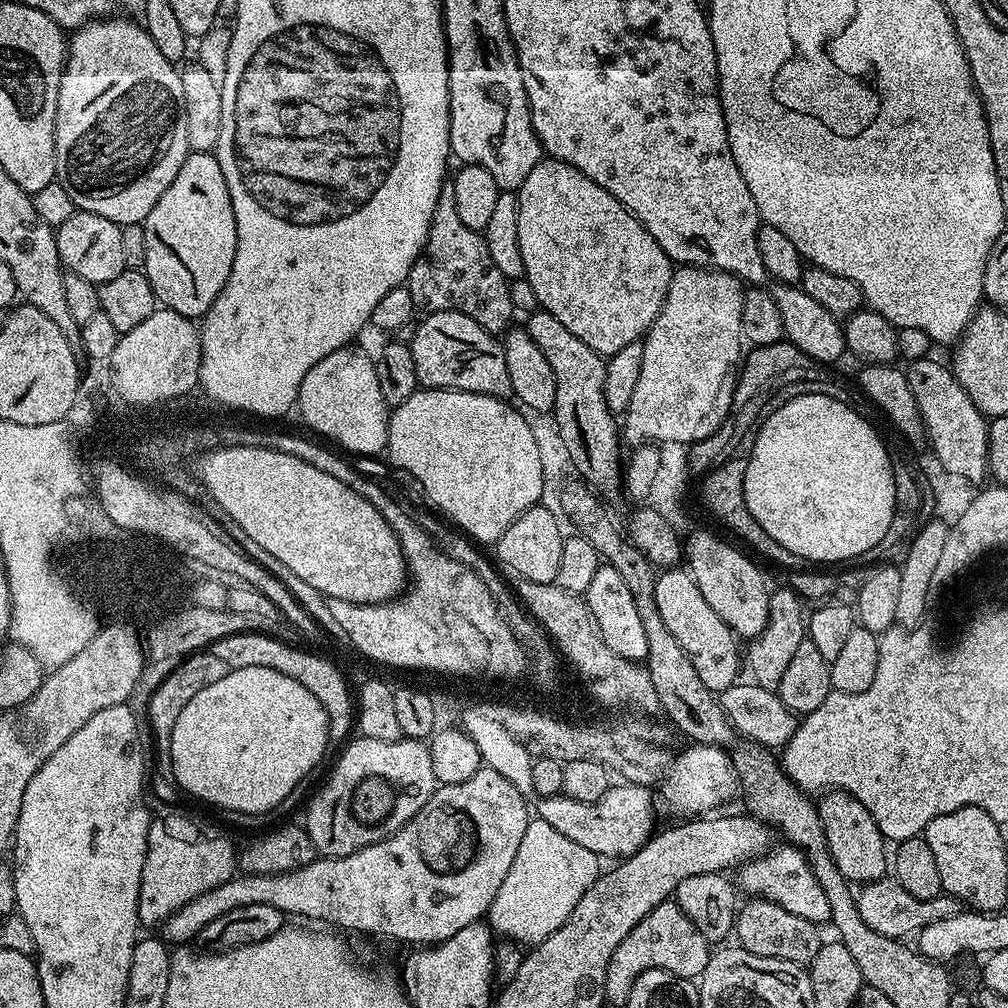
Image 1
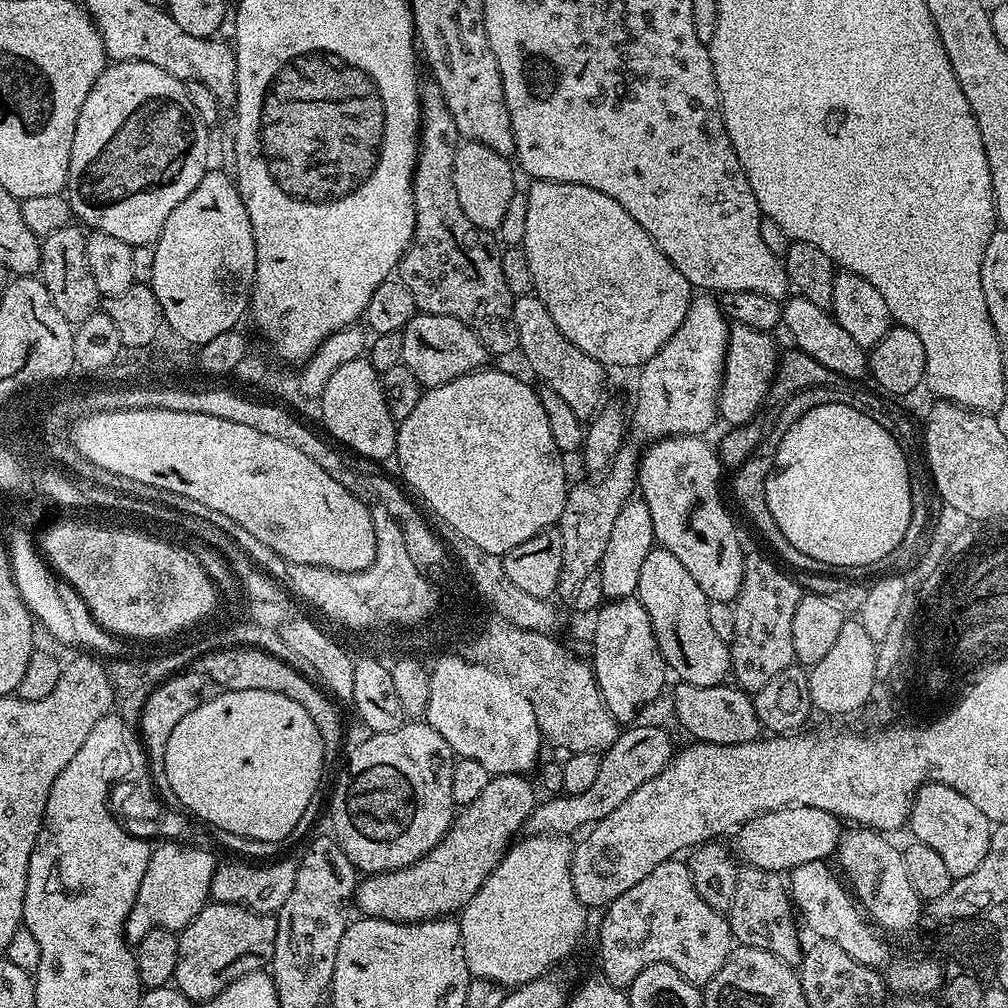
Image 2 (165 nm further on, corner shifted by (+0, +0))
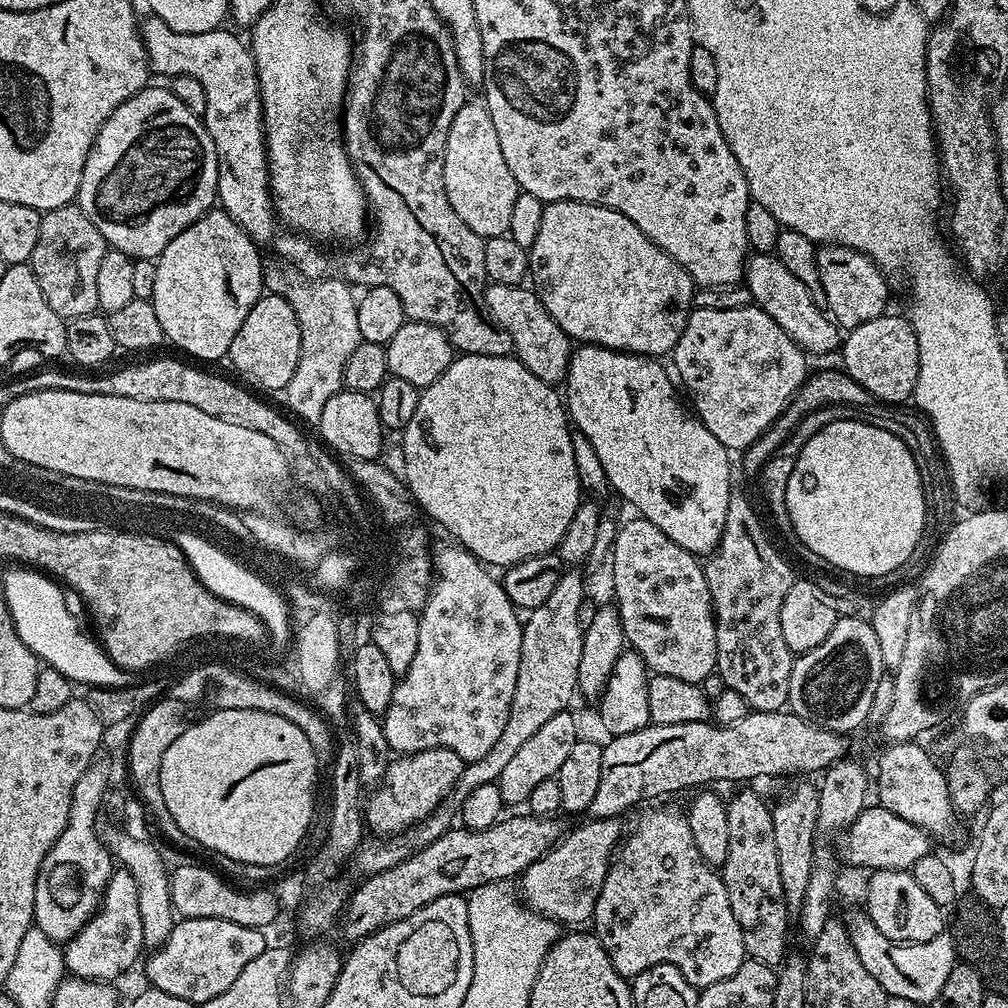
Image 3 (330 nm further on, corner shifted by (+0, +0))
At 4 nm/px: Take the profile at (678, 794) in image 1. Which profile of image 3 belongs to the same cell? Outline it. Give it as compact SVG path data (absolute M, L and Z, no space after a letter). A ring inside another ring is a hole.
M588 818L585 821L569 836L568 833L561 835L560 841L545 856L538 858L538 862L518 877L520 899L535 912L549 916L561 926L584 926L591 921L602 882L606 882L608 865L622 840L619 819Z

